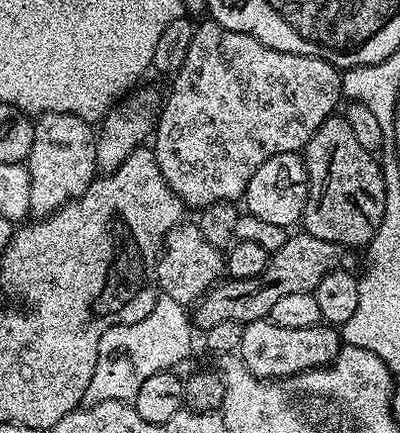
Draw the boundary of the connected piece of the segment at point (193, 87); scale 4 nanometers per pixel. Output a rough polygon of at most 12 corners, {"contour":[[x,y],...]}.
{"contour":[[206,18],[152,133],[187,209],[245,197],[342,72]]}

